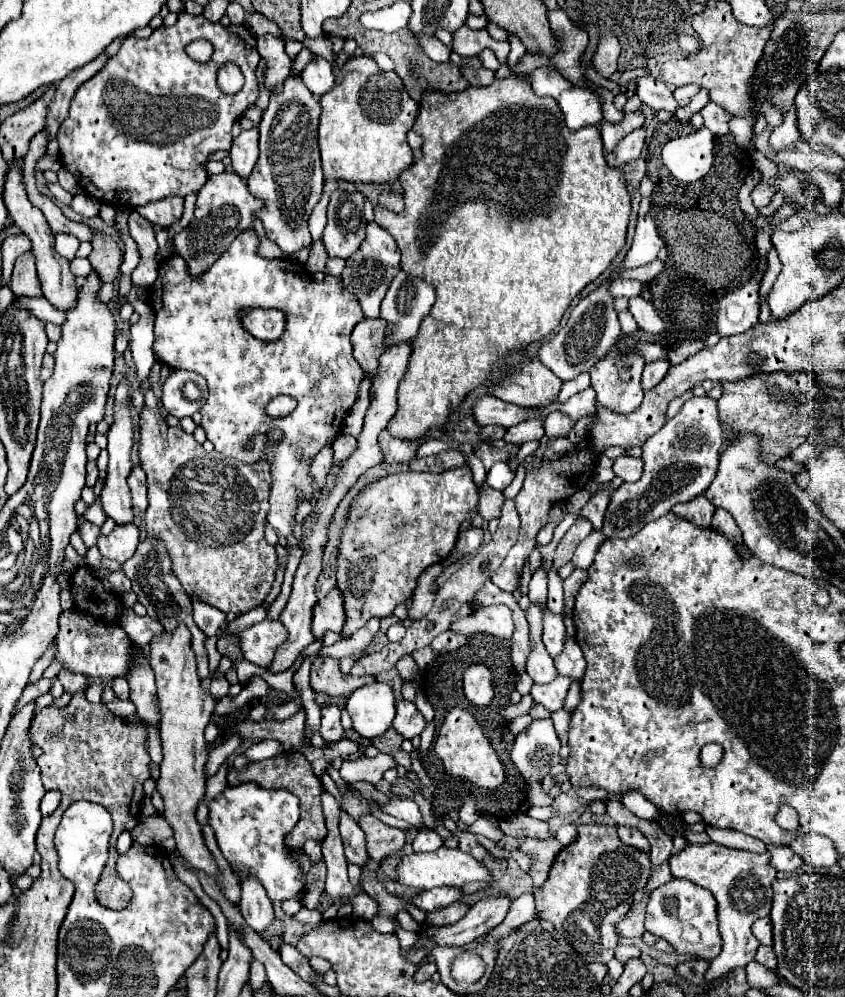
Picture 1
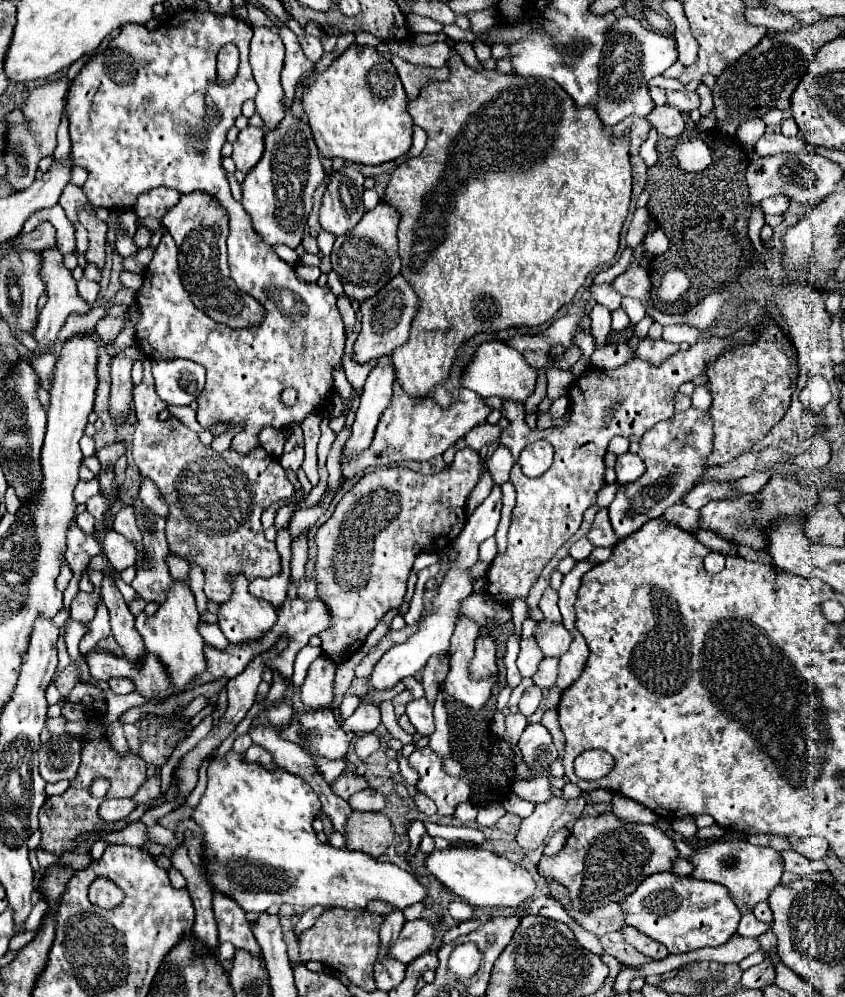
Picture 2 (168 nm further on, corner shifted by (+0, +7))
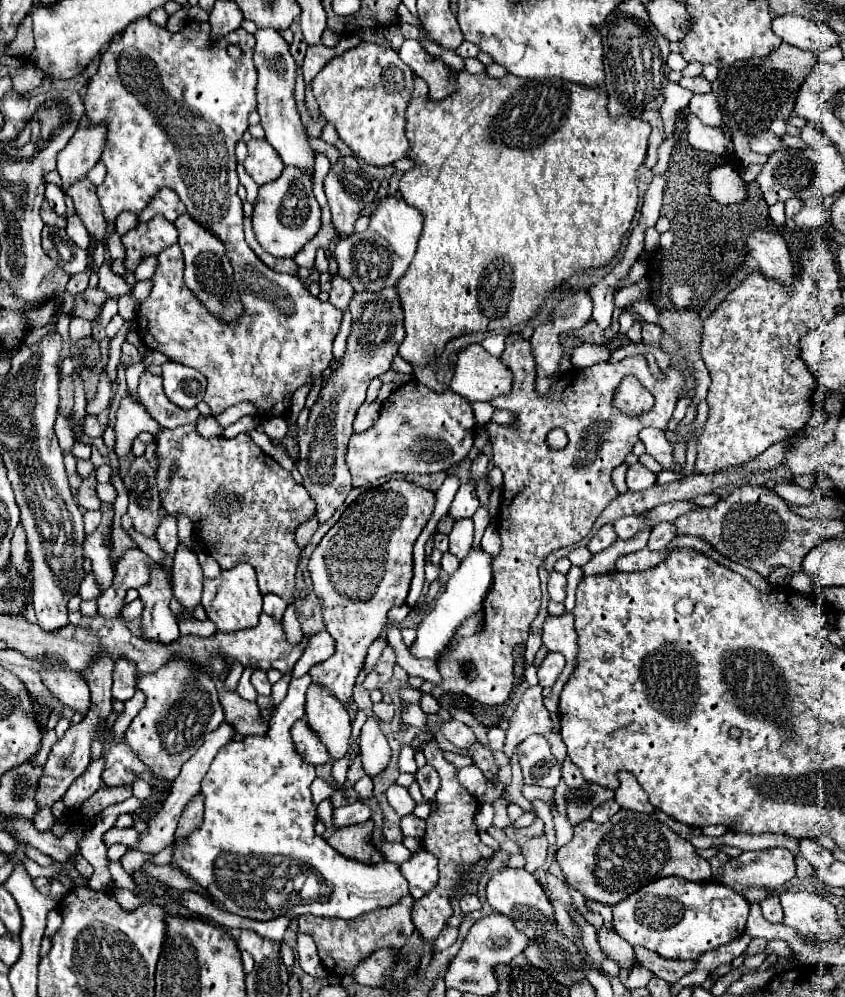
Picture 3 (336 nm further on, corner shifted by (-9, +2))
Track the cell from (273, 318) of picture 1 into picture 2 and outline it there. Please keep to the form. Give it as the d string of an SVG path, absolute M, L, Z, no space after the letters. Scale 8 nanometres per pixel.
M189 193L181 195L179 203L163 217L163 225L171 233L179 249L179 271L183 279L183 287L191 295L193 303L203 309L211 319L235 327L247 329L261 325L263 321L263 305L253 301L251 295L237 289L235 281L229 277L227 267L227 235L229 221L223 205L215 201L209 193Z

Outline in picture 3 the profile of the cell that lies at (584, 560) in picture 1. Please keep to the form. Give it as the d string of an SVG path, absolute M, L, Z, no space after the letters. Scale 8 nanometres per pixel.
M578 546L578 548L574 548L570 554L568 554L568 558L570 558L570 562L572 562L572 566L584 566L590 558L592 558L592 554L588 554L588 548L586 546Z

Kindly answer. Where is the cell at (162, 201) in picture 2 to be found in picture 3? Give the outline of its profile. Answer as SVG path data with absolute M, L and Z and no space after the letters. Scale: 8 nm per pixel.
M162 188L162 190L156 192L152 202L138 214L138 220L140 222L148 222L156 214L162 214L162 216L166 216L168 222L174 222L184 212L186 212L186 206L178 198L178 194L172 188Z

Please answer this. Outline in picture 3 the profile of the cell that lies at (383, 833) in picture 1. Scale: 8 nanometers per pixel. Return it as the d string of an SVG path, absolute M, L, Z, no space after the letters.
M362 822L362 824L354 824L354 826L344 826L344 828L336 828L334 834L326 840L336 852L340 852L342 856L350 858L350 860L360 860L360 862L368 862L368 864L376 864L382 860L382 854L370 846L364 844L364 838L370 836L374 830L374 822Z

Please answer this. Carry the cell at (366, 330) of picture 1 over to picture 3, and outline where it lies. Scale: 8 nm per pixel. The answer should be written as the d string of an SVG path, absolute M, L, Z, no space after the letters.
M336 274L336 276L332 278L332 288L330 288L330 298L328 298L328 300L330 300L336 308L344 310L344 308L348 308L348 302L350 302L352 294L354 294L354 290L352 290L350 282L348 282L346 278L340 278L340 274Z

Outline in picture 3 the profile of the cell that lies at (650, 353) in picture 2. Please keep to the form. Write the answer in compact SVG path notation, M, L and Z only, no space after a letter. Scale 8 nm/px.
M642 322L642 342L644 344L658 344L660 336L662 336L662 328L658 324Z

